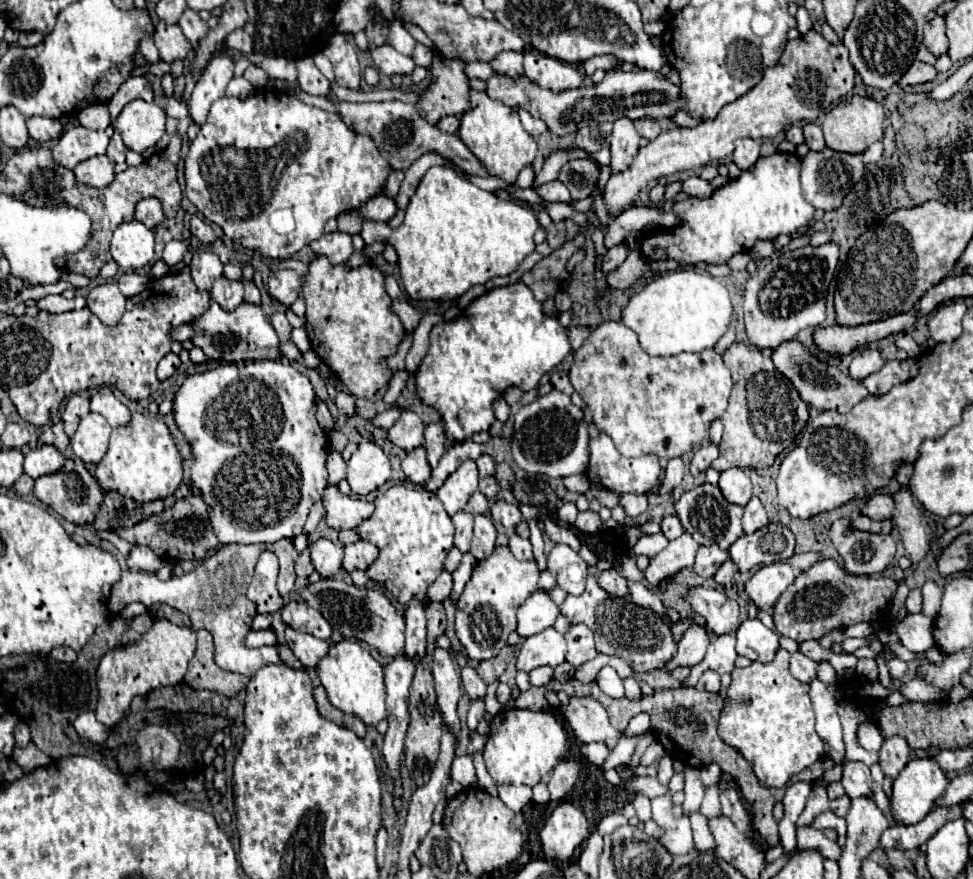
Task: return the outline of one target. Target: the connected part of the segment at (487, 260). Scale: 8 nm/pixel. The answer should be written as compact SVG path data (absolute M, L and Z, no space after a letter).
M433 166L427 170L417 186L415 196L411 198L411 204L405 212L405 222L397 230L377 232L377 222L365 218L361 238L368 246L385 240L397 250L401 280L413 300L453 300L475 284L485 284L493 276L511 274L523 262L523 258L535 250L533 234L537 228L539 222L533 210L499 200L493 192L477 188L445 166Z

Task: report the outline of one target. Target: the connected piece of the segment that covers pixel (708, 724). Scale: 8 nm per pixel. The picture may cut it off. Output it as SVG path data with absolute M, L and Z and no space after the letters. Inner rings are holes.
M575 678L567 680L567 682L557 681L553 679L547 686L536 687L532 686L527 692L521 692L519 698L515 700L515 708L527 708L532 711L547 711L551 707L545 698L545 694L549 690L559 692L565 690L569 696L591 696L591 698L597 698L607 714L609 714L609 722L613 728L617 730L625 730L625 726L628 725L629 720L641 712L647 712L651 716L651 730L659 736L657 740L663 742L667 754L671 758L679 758L681 762L689 764L689 766L697 766L697 758L701 760L701 764L711 764L711 762L717 762L721 766L723 772L731 774L743 794L743 798L753 806L753 828L759 832L759 836L767 842L769 848L777 846L779 844L779 830L777 830L777 820L773 818L773 804L781 802L783 798L783 788L781 790L775 790L775 788L763 788L759 782L757 782L757 776L753 774L753 768L747 764L747 760L743 760L741 752L731 748L727 742L719 740L717 736L717 722L719 722L719 714L723 710L723 698L719 694L711 694L711 692L699 692L691 686L683 686L683 688L677 688L677 690L657 690L655 694L651 696L641 696L639 700L629 700L629 698L621 698L621 700L615 700L615 698L609 698L607 694L601 692L601 688L597 686L597 682L589 682L589 684L583 684ZM699 722L705 722L705 730L703 732L697 732L697 724Z

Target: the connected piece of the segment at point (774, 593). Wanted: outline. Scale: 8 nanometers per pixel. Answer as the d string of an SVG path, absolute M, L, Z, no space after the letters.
M773 562L751 574L751 578L745 582L745 592L761 610L771 610L793 580L795 572L787 562Z

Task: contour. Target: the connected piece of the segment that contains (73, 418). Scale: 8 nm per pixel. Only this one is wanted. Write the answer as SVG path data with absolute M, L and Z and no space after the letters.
M75 394L67 406L65 406L65 412L63 412L63 422L65 422L65 432L67 436L73 436L75 430L77 430L77 424L79 420L89 414L89 398L83 396L83 394Z

